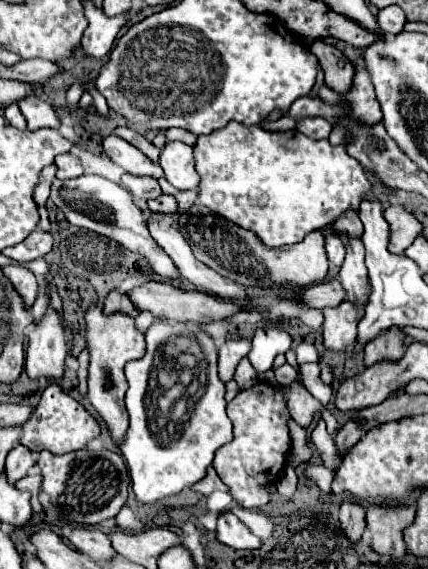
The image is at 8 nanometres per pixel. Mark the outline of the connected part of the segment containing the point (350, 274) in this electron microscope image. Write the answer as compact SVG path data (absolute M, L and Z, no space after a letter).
M347 238L345 262L339 270L339 282L347 292L351 302L365 306L369 298L369 278L365 270L365 246L361 238Z

